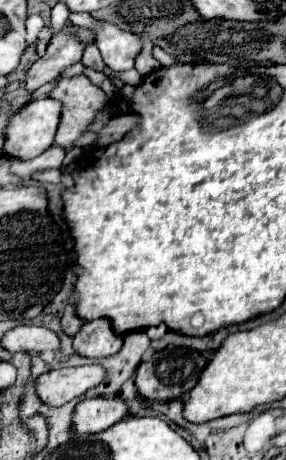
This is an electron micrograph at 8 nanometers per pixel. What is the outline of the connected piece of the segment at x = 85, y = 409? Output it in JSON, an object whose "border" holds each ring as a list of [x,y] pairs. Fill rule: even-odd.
{"border":[[[84,398],[72,414],[72,430],[92,434],[106,430],[128,416],[128,406],[120,398]]]}

